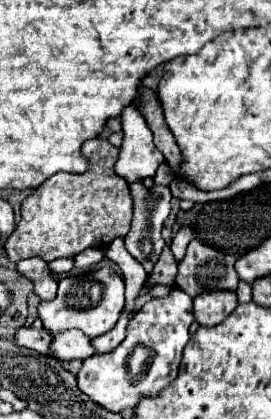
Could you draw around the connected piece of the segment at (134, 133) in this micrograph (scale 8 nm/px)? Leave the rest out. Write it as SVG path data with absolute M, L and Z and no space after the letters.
M129 104L119 118L125 138L121 144L119 160L115 164L117 174L123 176L127 182L155 176L157 168L165 162L165 158L157 150L153 142L153 132L149 130L145 118L133 104Z

